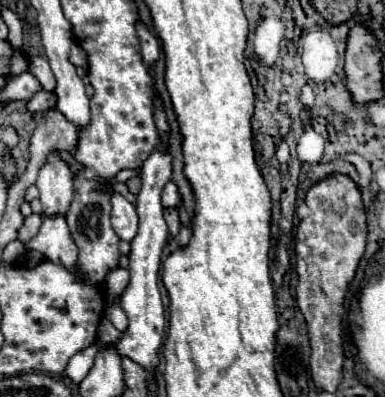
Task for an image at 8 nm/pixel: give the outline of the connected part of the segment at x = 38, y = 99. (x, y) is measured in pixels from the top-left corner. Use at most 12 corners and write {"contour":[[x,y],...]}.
{"contour":[[39,90],[27,100],[27,112],[55,108],[53,92]]}

